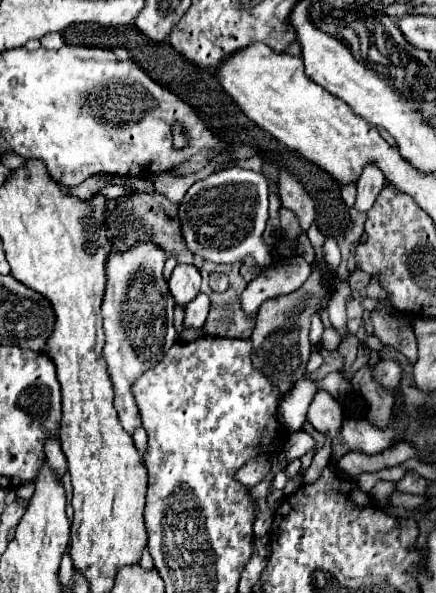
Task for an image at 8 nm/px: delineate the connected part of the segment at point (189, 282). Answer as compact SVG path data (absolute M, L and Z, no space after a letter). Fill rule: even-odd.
M184 263L176 265L168 281L170 293L174 295L176 303L186 305L192 297L196 297L200 291L200 281L202 281L202 275L196 265L184 265Z

